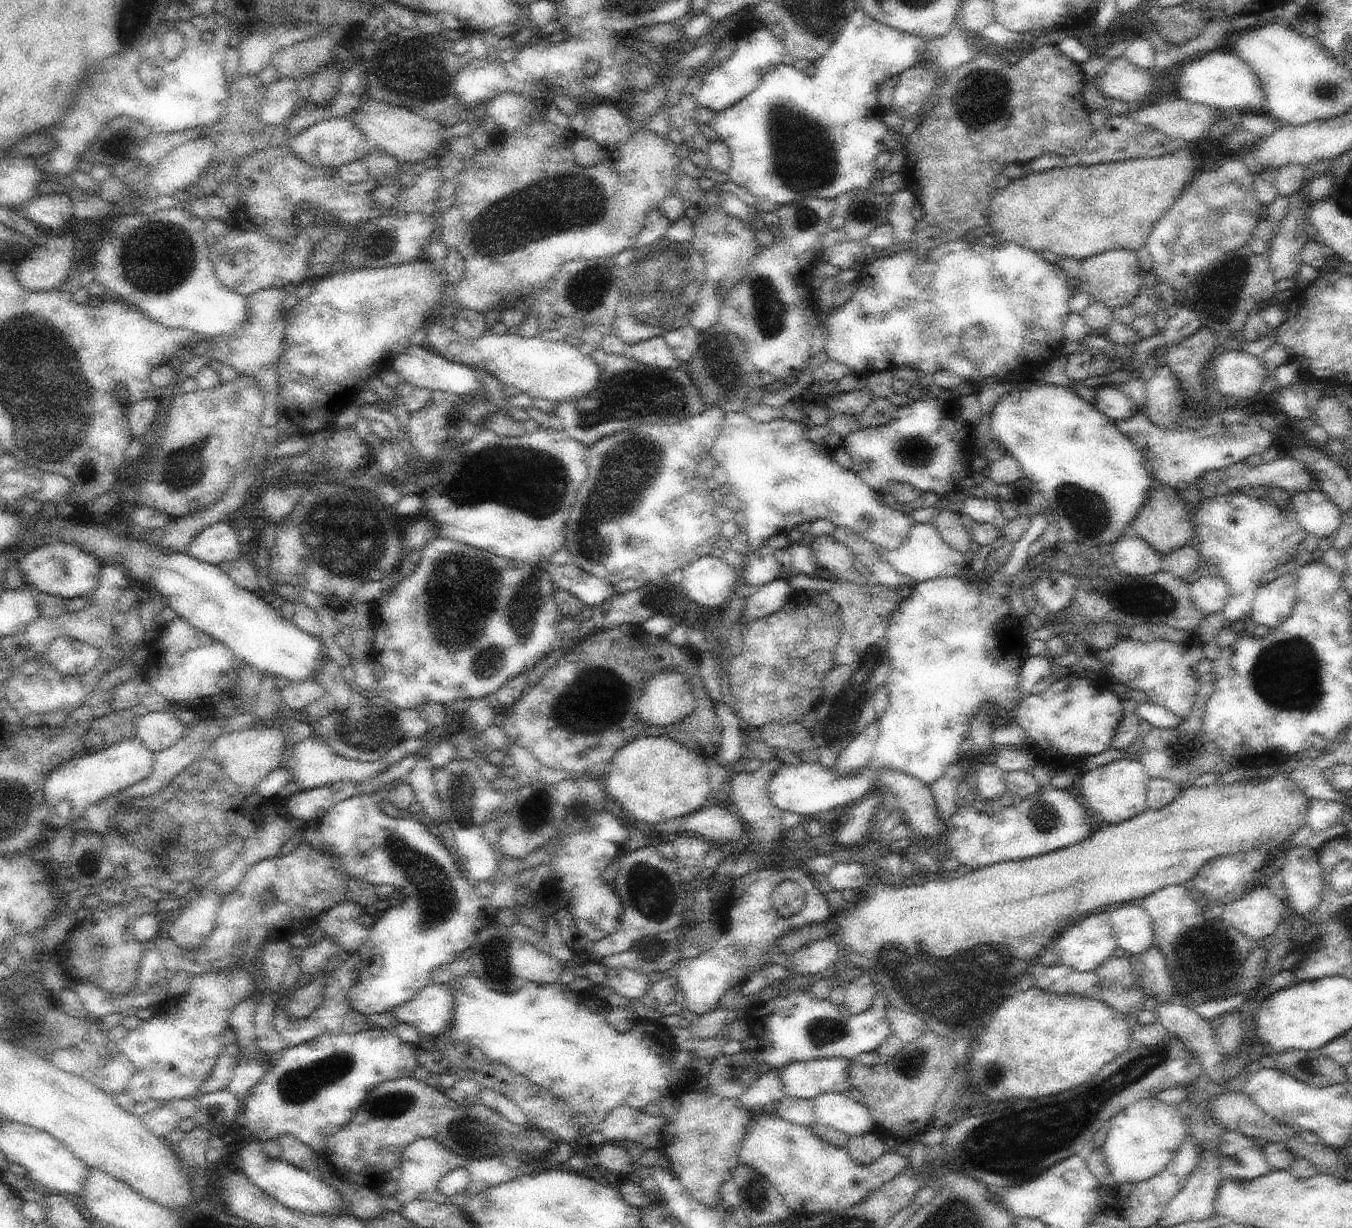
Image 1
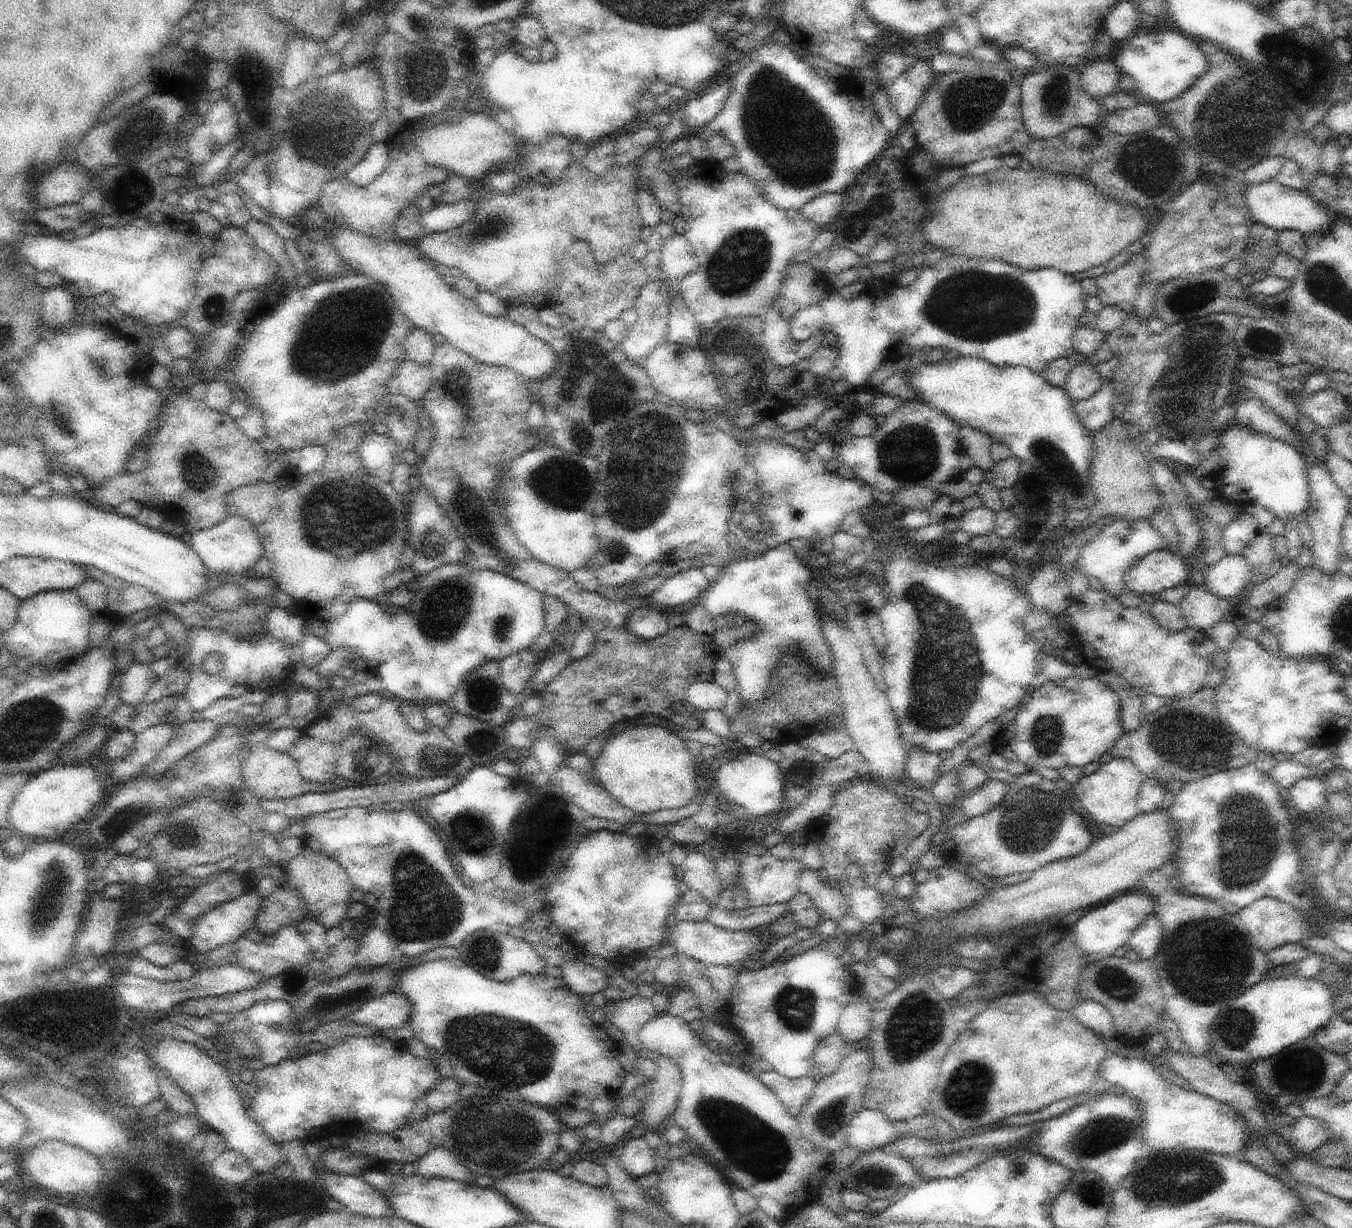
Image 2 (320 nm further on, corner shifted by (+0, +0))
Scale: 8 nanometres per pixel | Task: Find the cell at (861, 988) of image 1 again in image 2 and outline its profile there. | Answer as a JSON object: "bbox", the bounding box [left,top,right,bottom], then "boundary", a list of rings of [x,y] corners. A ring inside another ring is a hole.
{"bbox":[837,992,873,1043],"boundary":[[[856,992],[851,1003],[844,1009],[837,1024],[837,1031],[841,1034],[845,1043],[867,1041],[873,1019],[871,1004],[870,1000],[863,999]]]}

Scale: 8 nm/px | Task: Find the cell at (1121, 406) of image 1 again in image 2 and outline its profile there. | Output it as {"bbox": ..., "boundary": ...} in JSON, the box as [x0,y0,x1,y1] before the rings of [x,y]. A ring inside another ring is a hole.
{"bbox":[1063,359,1103,401],"boundary":[[[1088,359],[1074,363],[1069,372],[1066,384],[1063,386],[1069,397],[1074,401],[1088,400],[1092,398],[1103,383],[1098,366],[1090,364]]]}

